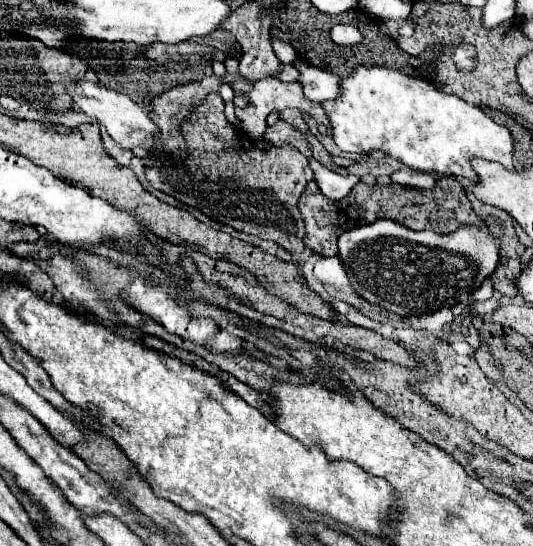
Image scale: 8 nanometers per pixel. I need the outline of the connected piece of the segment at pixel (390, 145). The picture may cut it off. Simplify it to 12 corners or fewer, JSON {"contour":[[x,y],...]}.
{"contour":[[394,68],[322,108],[344,152],[478,180],[514,168],[508,128]]}

